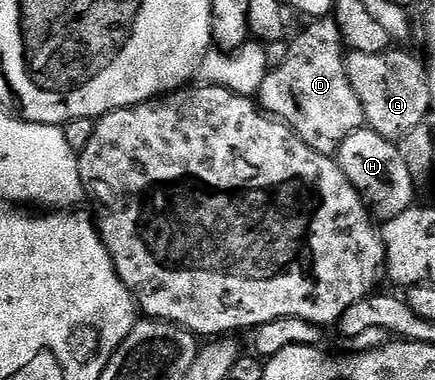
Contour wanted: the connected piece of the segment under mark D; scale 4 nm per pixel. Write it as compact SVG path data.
M316 18L309 24L312 25L305 32L291 37L286 62L269 71L258 93L258 103L265 112L289 124L302 138L302 142L306 142L306 146L318 150L318 154L323 156L335 157L342 142L346 142L346 138L350 138L350 134L354 134L359 128L365 127L364 111L346 74L346 49L335 19Z

